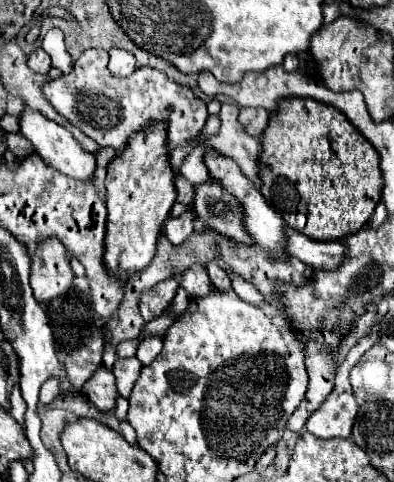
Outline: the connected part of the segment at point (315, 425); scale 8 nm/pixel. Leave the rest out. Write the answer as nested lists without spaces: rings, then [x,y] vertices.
[[[374,330],[360,346],[348,354],[344,364],[338,368],[336,380],[334,380],[334,390],[328,394],[324,404],[308,418],[306,428],[310,434],[318,438],[348,438],[350,430],[354,426],[356,414],[358,414],[358,404],[352,394],[352,386],[348,382],[348,370],[354,366],[354,362],[378,340],[378,330]]]

